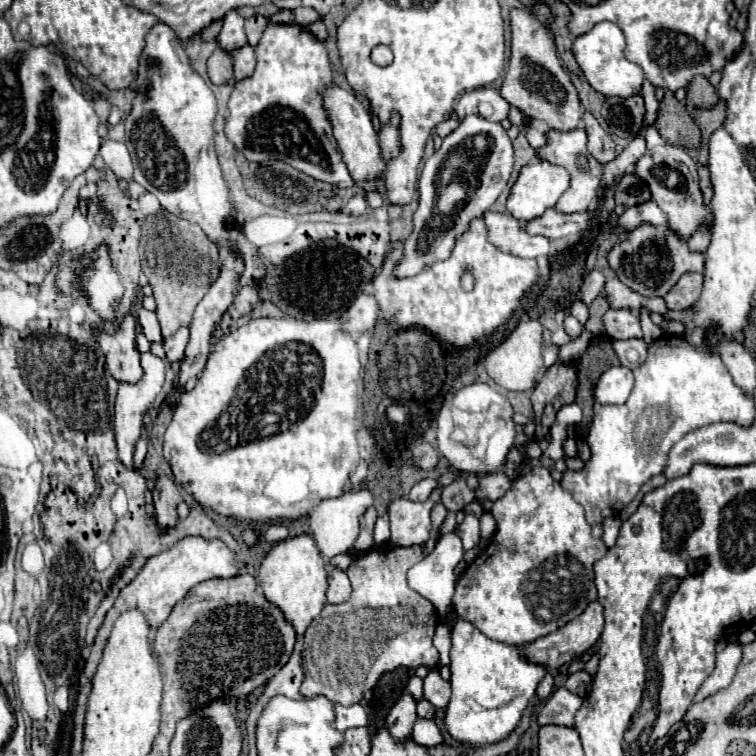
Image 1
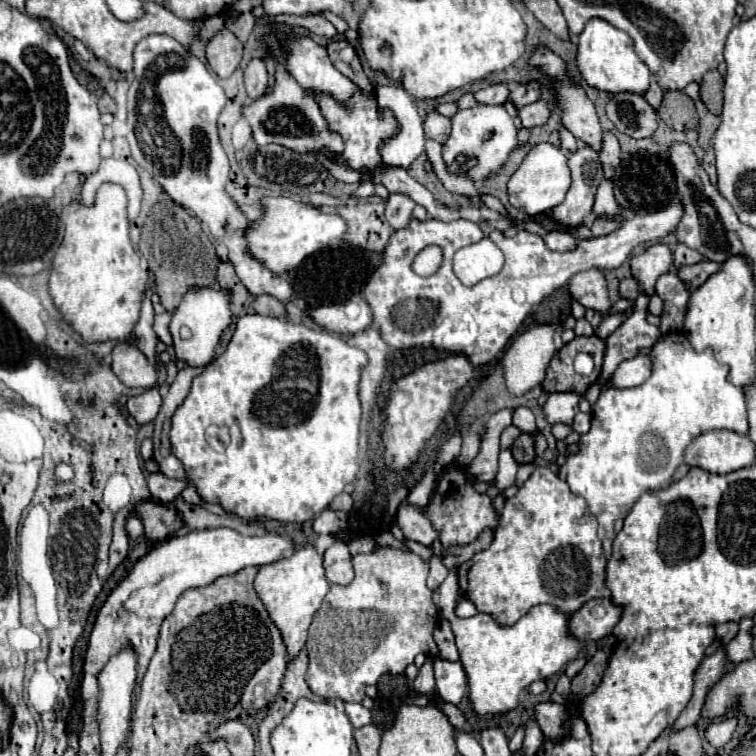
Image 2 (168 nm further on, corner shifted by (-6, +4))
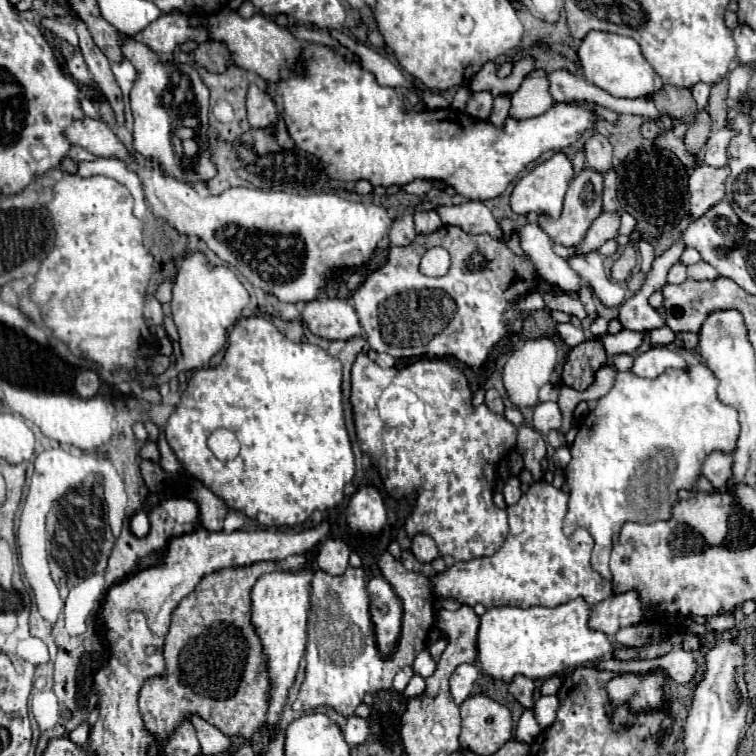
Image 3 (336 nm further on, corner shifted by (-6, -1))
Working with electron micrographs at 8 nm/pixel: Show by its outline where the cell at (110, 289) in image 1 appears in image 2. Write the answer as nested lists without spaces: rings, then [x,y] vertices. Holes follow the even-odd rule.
[[[104,182],[98,188],[92,206],[72,200],[62,208],[66,234],[48,272],[48,294],[62,318],[82,336],[84,342],[126,342],[134,338],[148,268],[130,240],[126,206],[126,190],[118,184]]]

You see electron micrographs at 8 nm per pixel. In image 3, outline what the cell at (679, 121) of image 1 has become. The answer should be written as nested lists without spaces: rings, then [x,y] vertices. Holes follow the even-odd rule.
[[[664,85],[660,91],[652,95],[656,109],[662,117],[668,117],[676,123],[692,123],[696,117],[696,101],[692,99],[690,89],[678,89],[674,85]]]

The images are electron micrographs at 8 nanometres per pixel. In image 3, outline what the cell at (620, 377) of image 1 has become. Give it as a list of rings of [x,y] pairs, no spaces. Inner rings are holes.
[[[664,345],[664,347],[654,347],[648,353],[636,355],[630,371],[638,377],[654,379],[660,373],[664,373],[668,367],[682,367],[682,365],[684,365],[684,359],[676,353],[676,347]]]

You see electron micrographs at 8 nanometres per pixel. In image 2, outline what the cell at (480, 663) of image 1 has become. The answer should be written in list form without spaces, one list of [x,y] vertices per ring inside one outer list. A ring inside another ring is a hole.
[[[449,570],[448,576],[438,590],[434,590],[432,600],[436,604],[436,608],[440,610],[440,614],[452,624],[452,632],[456,636],[456,646],[460,652],[460,662],[464,664],[464,670],[468,674],[468,688],[470,688],[470,700],[474,710],[480,716],[486,714],[496,714],[496,712],[506,712],[518,706],[518,694],[522,690],[526,690],[528,684],[536,682],[536,680],[544,680],[548,676],[554,676],[556,672],[562,670],[564,664],[568,664],[570,660],[576,660],[578,654],[584,650],[584,644],[570,634],[568,624],[570,624],[570,614],[560,612],[558,608],[550,606],[550,604],[540,604],[530,608],[516,624],[512,626],[502,626],[498,624],[490,614],[476,614],[472,618],[458,618],[455,614],[455,601],[460,594],[458,583],[458,575],[456,570]]]

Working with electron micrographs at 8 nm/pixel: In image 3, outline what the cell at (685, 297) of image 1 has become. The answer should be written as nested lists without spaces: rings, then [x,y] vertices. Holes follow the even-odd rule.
[[[700,261],[700,263],[692,265],[692,267],[688,267],[688,277],[690,277],[690,279],[704,281],[704,279],[718,279],[720,275],[718,275],[718,271],[716,271],[712,265]]]

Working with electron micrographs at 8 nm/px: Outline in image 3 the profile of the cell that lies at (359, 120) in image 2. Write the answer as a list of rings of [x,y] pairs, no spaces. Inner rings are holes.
[[[310,43],[310,73],[306,77],[290,77],[290,81],[282,81],[282,85],[270,85],[268,91],[274,93],[274,101],[284,109],[284,121],[288,125],[288,133],[294,139],[296,147],[316,155],[328,177],[340,181],[360,181],[366,179],[374,187],[390,187],[390,185],[408,185],[414,179],[428,181],[444,181],[456,189],[456,193],[474,199],[486,201],[498,197],[512,179],[534,159],[538,159],[548,149],[564,149],[572,145],[586,129],[590,129],[596,121],[596,115],[580,109],[572,103],[554,103],[544,115],[516,121],[512,117],[506,119],[502,129],[490,125],[488,121],[478,121],[468,113],[458,113],[458,109],[424,109],[422,113],[406,113],[406,101],[396,97],[392,87],[382,87],[376,83],[374,75],[364,71],[360,63],[348,59],[326,45]]]

